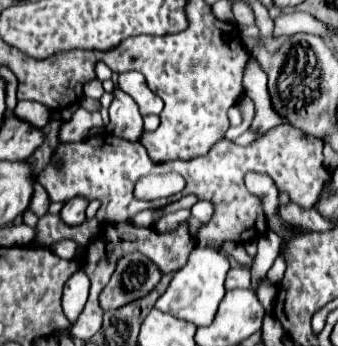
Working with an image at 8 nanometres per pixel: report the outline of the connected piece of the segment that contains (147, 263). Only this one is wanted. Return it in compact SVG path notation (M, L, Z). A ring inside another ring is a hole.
M141 252L121 256L109 284L103 288L99 296L101 308L113 310L119 308L121 304L139 300L157 286L161 276L163 274L157 268L157 264L151 258L143 256Z

